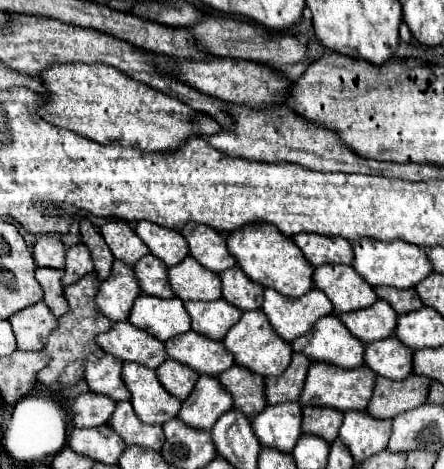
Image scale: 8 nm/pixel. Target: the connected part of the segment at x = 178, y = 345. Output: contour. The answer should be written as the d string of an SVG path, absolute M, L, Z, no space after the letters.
M194 330L178 334L166 342L170 358L194 368L198 374L218 376L234 364L234 356L224 348L224 342L210 340Z

